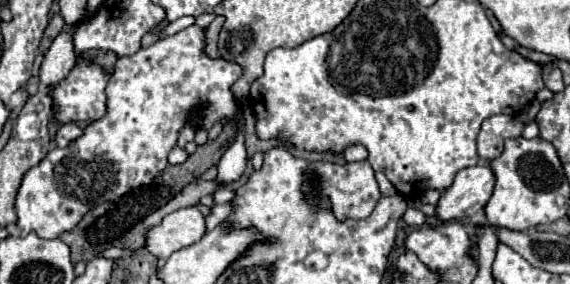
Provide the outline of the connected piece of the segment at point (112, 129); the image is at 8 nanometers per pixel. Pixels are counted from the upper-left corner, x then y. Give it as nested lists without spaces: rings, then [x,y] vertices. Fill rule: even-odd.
[[[196,24],[174,34],[160,38],[148,48],[140,48],[132,56],[122,56],[116,62],[114,74],[108,82],[108,112],[104,118],[84,128],[84,134],[74,140],[68,148],[54,148],[48,156],[34,168],[30,168],[22,180],[22,186],[16,196],[16,214],[20,236],[36,232],[42,238],[58,238],[62,232],[72,230],[82,216],[100,202],[116,200],[130,192],[132,188],[150,184],[166,166],[168,152],[176,146],[178,132],[184,124],[210,126],[226,116],[234,118],[238,104],[230,92],[230,86],[240,78],[242,68],[226,60],[210,60],[202,54],[204,48],[204,30]]]

